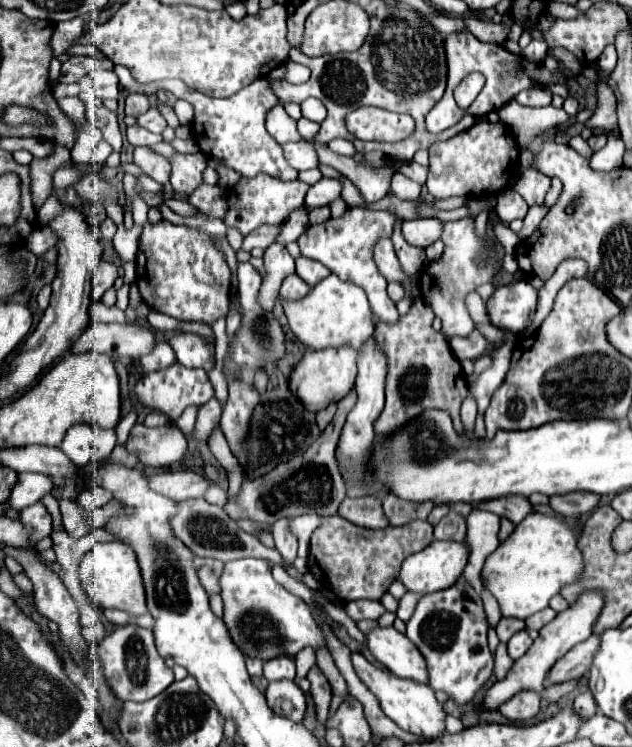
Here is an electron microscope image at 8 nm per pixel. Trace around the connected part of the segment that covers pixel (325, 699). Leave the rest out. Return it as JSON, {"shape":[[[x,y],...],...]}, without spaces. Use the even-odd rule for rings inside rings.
{"shape":[[[313,665],[307,673],[307,679],[311,683],[311,697],[317,705],[317,715],[319,715],[319,721],[325,723],[327,721],[327,711],[329,711],[329,703],[331,703],[331,687],[329,687],[329,681],[327,677],[323,675],[323,671]]]}

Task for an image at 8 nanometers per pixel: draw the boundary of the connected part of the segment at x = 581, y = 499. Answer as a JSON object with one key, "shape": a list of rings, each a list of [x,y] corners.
{"shape":[[[567,493],[549,497],[549,507],[567,517],[587,517],[599,505],[599,499],[595,493]]]}

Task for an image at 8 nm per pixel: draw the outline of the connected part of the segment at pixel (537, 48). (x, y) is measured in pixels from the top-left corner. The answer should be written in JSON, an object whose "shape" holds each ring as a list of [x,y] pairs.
{"shape":[[[533,39],[523,51],[523,57],[527,57],[527,61],[535,61],[535,63],[543,63],[543,59],[547,57],[547,43],[543,39]]]}

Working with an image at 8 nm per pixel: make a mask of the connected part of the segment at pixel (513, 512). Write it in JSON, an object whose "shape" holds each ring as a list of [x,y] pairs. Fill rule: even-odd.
{"shape":[[[515,495],[515,497],[497,497],[495,501],[481,501],[475,507],[483,509],[483,511],[491,511],[491,513],[495,513],[499,517],[505,517],[513,525],[521,523],[523,517],[527,517],[533,511],[527,497],[519,497],[519,495]]]}

